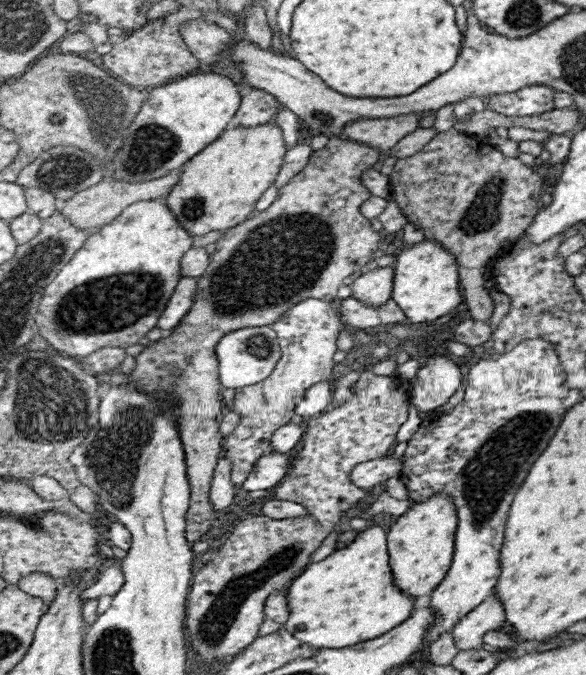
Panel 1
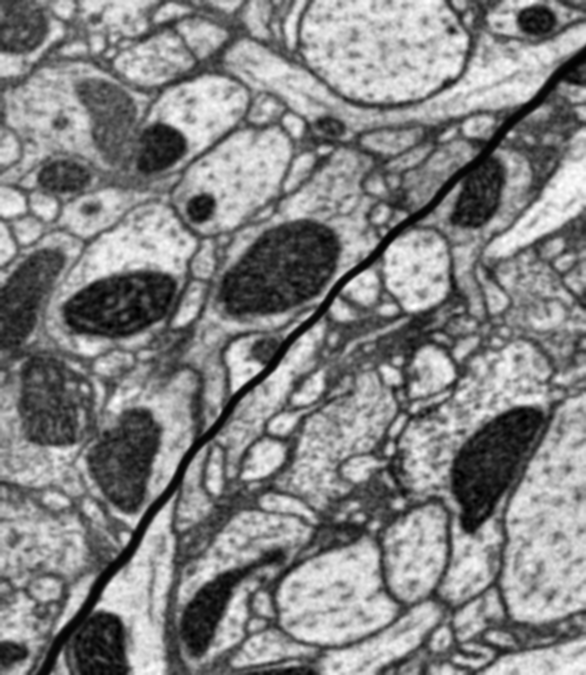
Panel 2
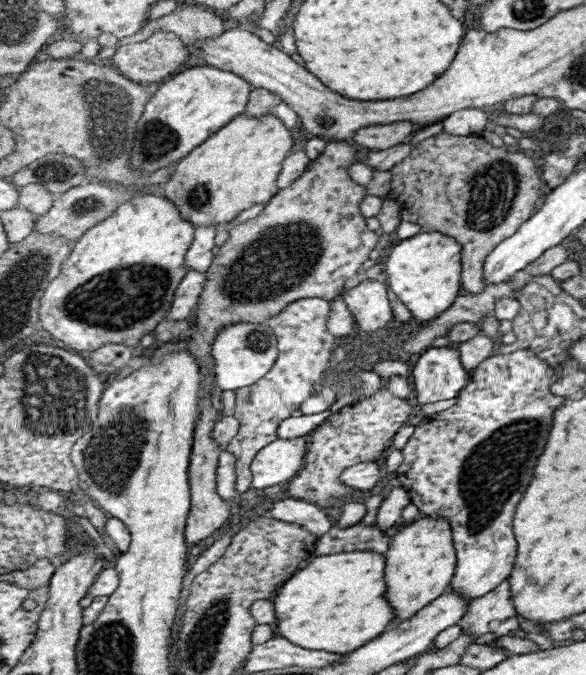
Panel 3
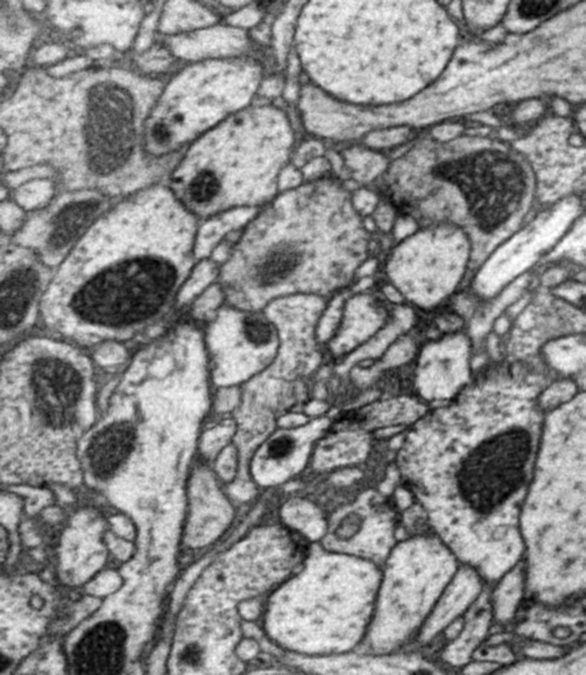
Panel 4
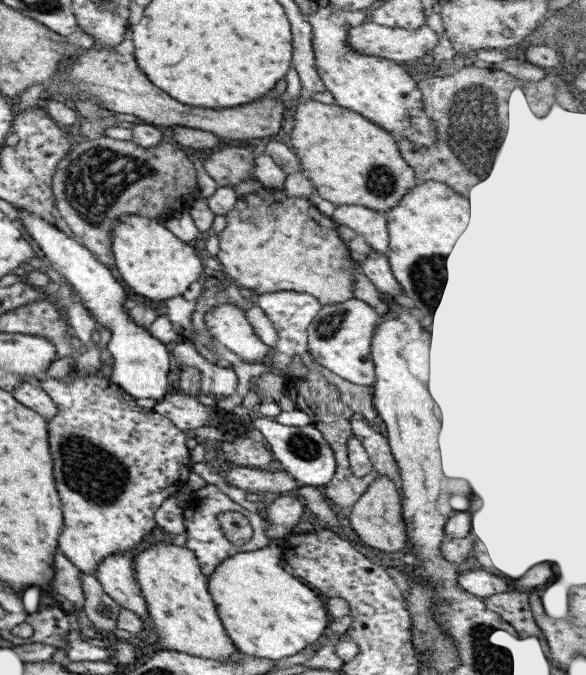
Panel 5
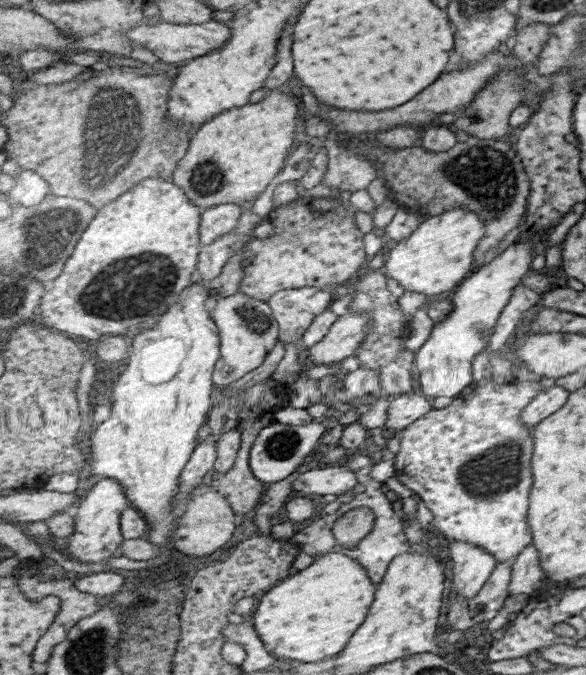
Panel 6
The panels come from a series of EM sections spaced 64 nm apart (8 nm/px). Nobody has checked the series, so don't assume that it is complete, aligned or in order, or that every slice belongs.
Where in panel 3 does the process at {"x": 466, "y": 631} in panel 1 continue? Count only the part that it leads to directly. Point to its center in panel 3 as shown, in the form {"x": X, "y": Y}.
{"x": 496, "y": 614}

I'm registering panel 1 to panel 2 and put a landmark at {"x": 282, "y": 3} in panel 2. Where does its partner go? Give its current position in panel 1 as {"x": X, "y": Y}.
{"x": 277, "y": 0}

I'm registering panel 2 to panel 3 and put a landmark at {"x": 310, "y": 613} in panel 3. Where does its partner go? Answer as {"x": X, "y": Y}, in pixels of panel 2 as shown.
{"x": 305, "y": 609}

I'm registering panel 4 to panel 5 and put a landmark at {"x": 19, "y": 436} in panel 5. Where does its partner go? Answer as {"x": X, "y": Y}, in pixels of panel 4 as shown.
{"x": 566, "y": 436}

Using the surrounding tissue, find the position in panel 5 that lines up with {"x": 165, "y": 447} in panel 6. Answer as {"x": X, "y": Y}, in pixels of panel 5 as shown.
{"x": 420, "y": 447}

